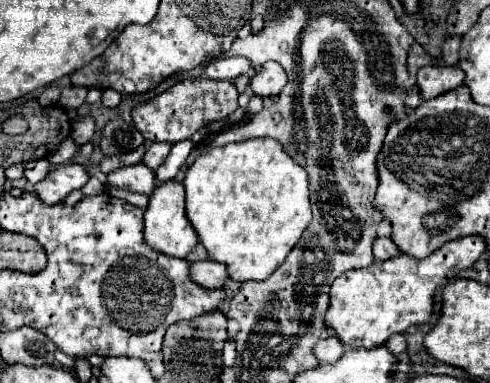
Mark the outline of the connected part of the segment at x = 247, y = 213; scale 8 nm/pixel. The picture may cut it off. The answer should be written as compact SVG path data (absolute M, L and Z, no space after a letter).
M271 137L229 143L199 155L187 169L183 185L187 191L187 217L199 233L199 241L207 247L213 261L229 267L229 277L235 281L267 279L283 265L285 257L299 243L303 231L311 223L309 175L285 153L283 145Z

